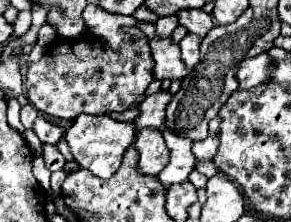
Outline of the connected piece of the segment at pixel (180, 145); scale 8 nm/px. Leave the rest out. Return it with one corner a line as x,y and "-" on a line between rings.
164,131
164,139
170,149
170,161
160,171
158,179
168,189
176,183
188,183
188,175
194,171
196,157
192,153
192,141
188,141
186,137
178,137
170,131

